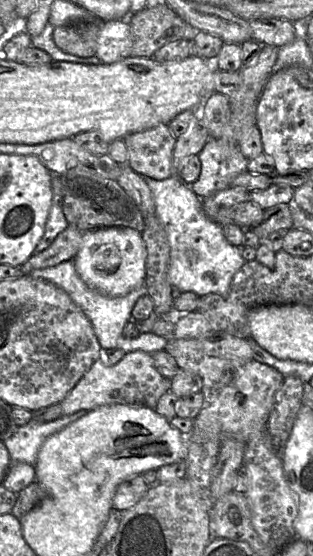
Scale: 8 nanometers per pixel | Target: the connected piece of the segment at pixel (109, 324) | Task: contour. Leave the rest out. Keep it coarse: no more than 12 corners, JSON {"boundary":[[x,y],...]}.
{"boundary":[[73,260],[33,270],[68,293],[89,318],[101,348],[150,354],[168,338],[122,334],[144,284],[106,296],[80,278]]}

